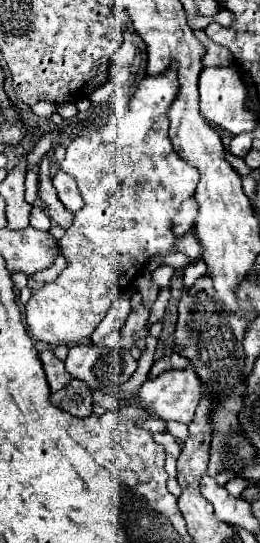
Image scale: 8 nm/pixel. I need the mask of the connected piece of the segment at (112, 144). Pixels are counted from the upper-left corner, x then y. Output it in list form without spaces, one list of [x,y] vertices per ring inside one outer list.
[[[170,63],[166,71],[144,77],[126,111],[125,106],[120,107],[119,97],[110,97],[108,123],[102,129],[72,139],[66,147],[66,159],[60,163],[60,169],[76,179],[84,207],[74,215],[66,235],[58,241],[60,251],[68,261],[66,269],[54,283],[46,283],[34,291],[26,303],[26,323],[34,339],[46,341],[50,345],[76,345],[84,339],[90,339],[98,323],[104,319],[110,303],[120,293],[122,275],[130,275],[132,281],[132,269],[138,271],[144,267],[146,259],[174,251],[178,237],[172,231],[172,219],[180,211],[180,205],[194,195],[198,185],[198,169],[190,167],[174,151],[168,137],[168,109],[180,89],[176,69],[178,65]]]

